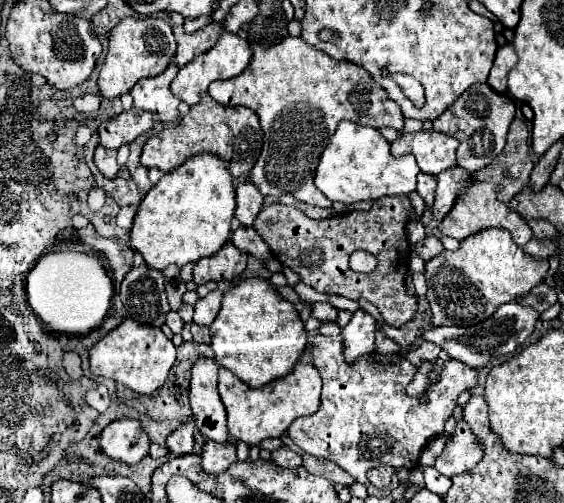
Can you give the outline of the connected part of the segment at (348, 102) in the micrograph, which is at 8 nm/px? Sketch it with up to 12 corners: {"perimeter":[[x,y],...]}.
{"perimeter":[[287,37],[209,95],[259,115],[251,181],[331,207],[313,179],[339,121],[401,131],[361,65]]}

